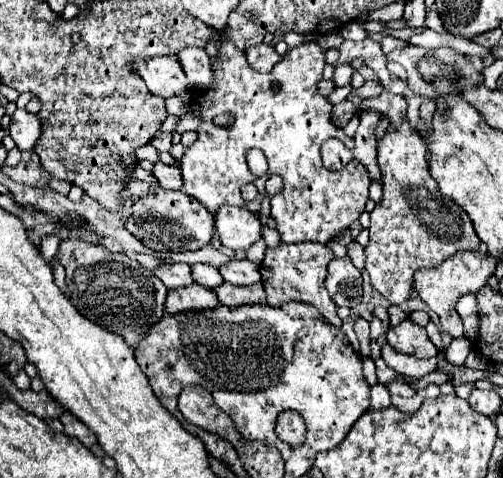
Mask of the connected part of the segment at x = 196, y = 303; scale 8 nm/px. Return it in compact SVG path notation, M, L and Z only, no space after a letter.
M188 285L188 287L178 287L178 289L170 289L168 297L166 297L166 313L174 315L186 309L208 309L208 307L216 307L218 297L214 295L212 289L202 287L202 285Z

